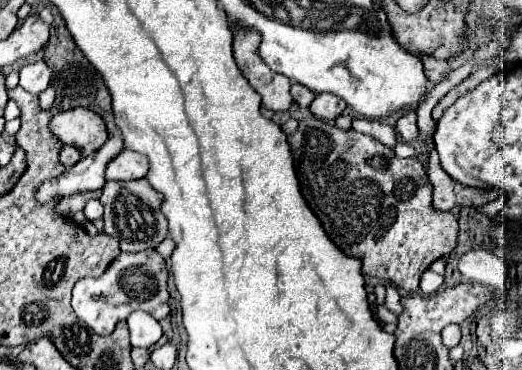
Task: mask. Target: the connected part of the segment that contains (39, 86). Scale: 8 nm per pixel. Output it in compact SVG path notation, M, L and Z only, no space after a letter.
M43 60L25 64L19 72L19 86L23 86L27 92L31 92L35 96L39 96L43 90L47 90L49 82L51 82L51 68Z

